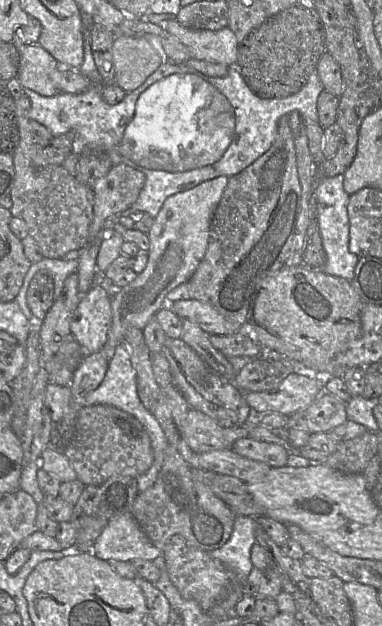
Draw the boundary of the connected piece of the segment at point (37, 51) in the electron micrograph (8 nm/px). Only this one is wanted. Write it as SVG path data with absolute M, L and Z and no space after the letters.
M26 45L20 49L19 70L16 79L25 88L44 97L58 93L53 74L58 62L40 45Z

